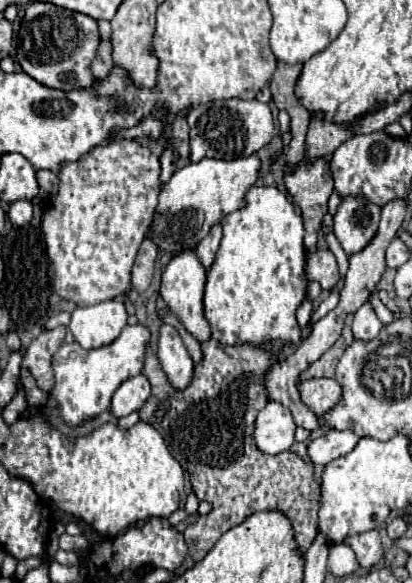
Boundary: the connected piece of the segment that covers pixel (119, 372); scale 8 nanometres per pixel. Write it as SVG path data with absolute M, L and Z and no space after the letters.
M143 324L125 326L121 336L107 346L85 350L77 342L63 344L53 356L55 386L53 394L61 404L61 414L69 426L79 426L81 422L101 414L111 406L113 392L131 376L137 376L145 364L145 350L151 332Z

